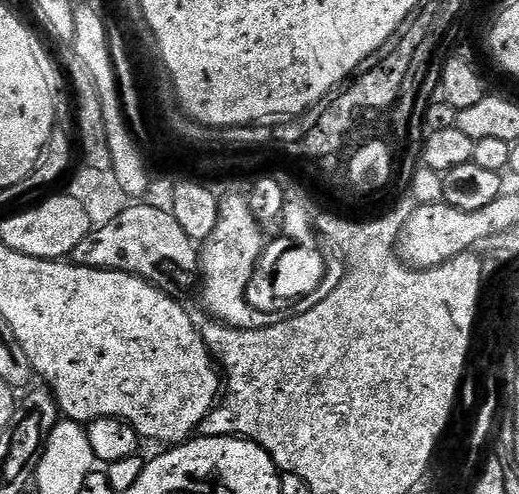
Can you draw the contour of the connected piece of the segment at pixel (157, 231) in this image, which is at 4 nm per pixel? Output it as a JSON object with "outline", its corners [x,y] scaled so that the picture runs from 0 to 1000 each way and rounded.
{"outline":[[[281,409],[252,411],[214,453],[193,453],[173,468],[139,512],[141,532],[266,559],[337,603],[366,599],[372,591],[376,597],[389,563],[383,496],[355,474],[333,427],[320,423],[318,429],[297,413],[274,411]]]}

